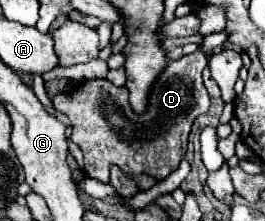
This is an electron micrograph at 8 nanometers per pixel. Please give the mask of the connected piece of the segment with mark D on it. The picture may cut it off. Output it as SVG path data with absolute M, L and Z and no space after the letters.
M201 49L181 59L167 61L167 67L151 87L147 109L141 115L129 105L129 89L115 87L107 79L83 81L73 93L55 95L55 109L65 113L73 125L71 141L83 151L85 173L97 181L109 183L111 165L121 167L125 173L147 173L157 179L165 179L175 171L185 155L193 121L209 109L209 93L201 79L207 61L209 57L205 57Z

